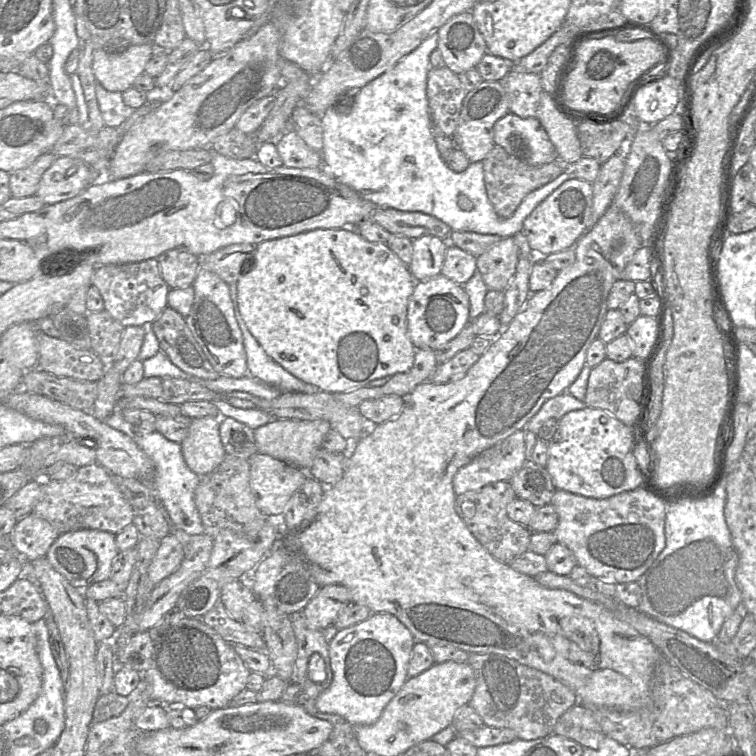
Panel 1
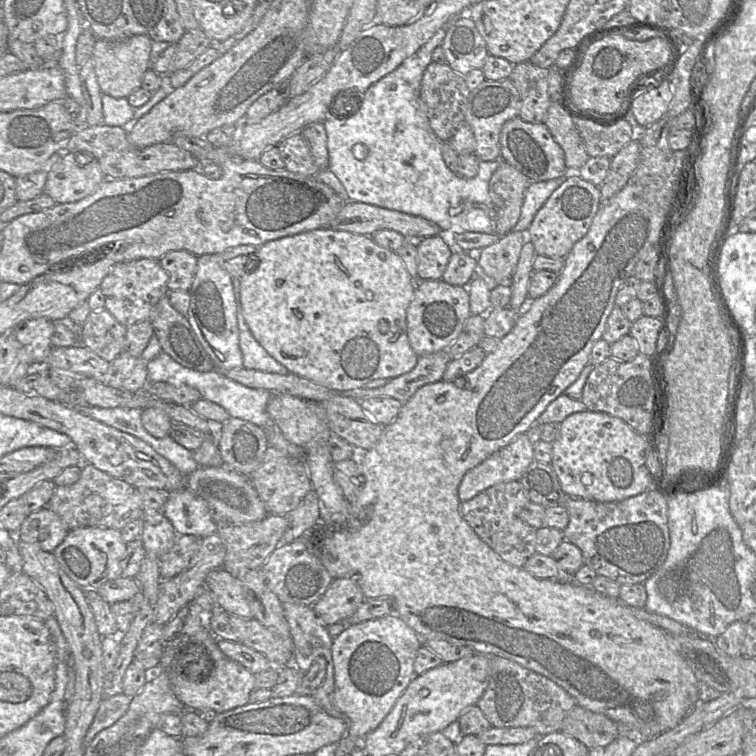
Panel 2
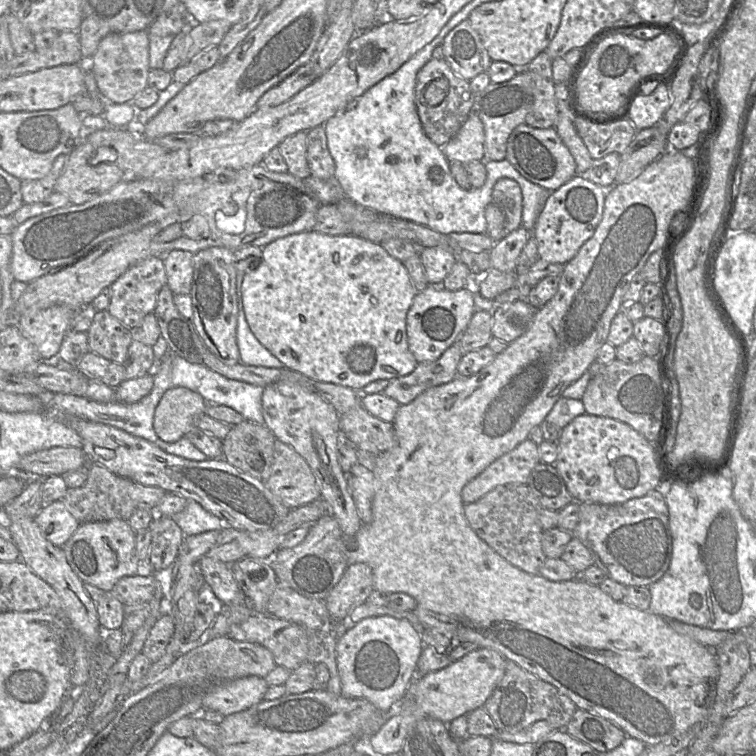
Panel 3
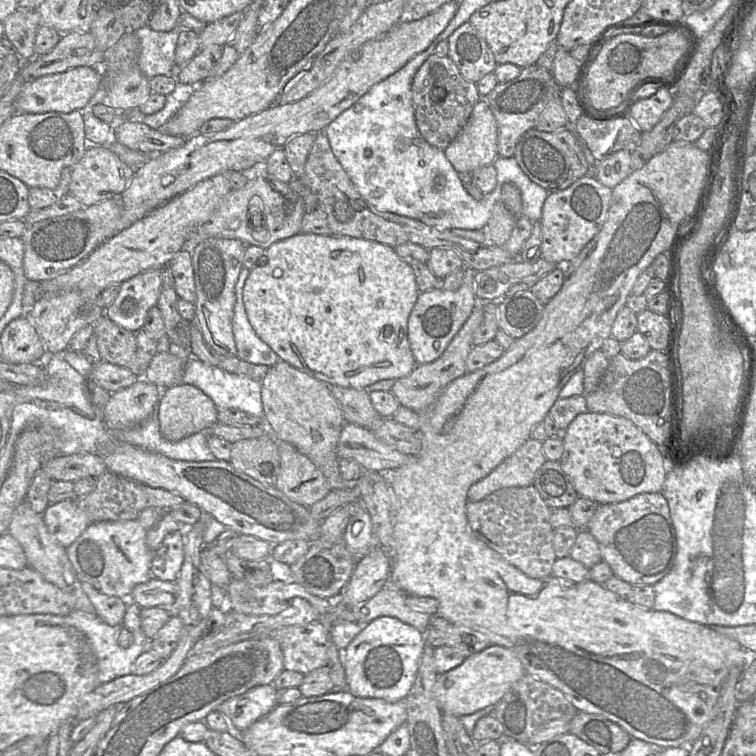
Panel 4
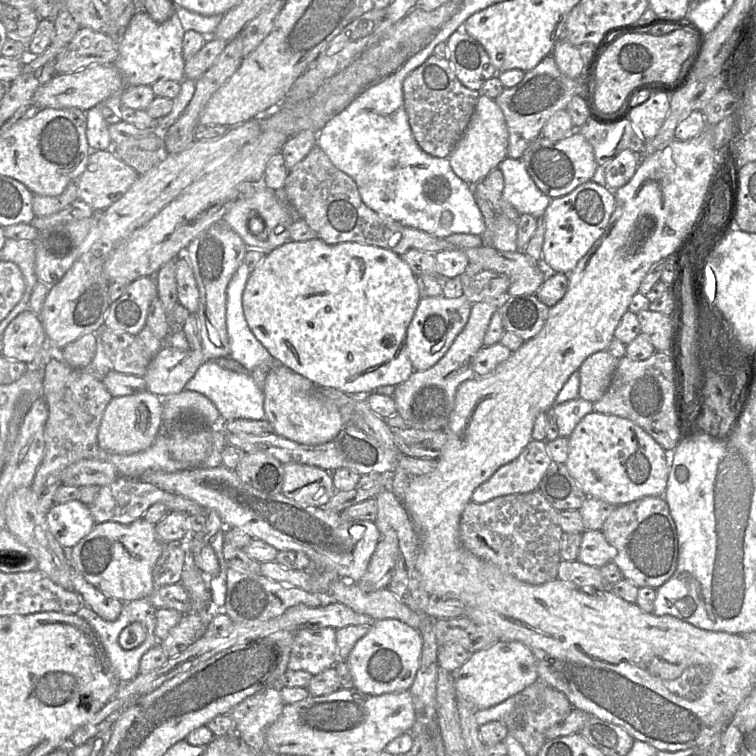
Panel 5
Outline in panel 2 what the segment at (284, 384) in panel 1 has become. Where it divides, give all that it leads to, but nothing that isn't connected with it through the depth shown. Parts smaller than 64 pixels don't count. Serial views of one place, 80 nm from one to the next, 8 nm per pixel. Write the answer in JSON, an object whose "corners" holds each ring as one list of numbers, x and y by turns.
{"corners":[[240,277,233,278,237,324,239,328,239,347,243,357,243,367,267,373,285,375,288,369,275,360,254,338,245,322,240,300]]}

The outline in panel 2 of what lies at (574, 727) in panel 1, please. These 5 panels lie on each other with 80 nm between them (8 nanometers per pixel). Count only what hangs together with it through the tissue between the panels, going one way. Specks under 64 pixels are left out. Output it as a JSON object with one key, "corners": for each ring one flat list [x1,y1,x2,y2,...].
{"corners":[[579,705,565,716,560,731,577,739,589,750,607,746,619,736,616,722]]}

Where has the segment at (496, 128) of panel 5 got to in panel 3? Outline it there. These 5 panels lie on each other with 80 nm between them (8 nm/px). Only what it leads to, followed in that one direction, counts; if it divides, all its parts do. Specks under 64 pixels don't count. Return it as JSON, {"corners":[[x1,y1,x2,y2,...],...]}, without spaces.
{"corners":[[470,113,456,135,442,147,447,160,467,164,471,161,485,161,484,127,475,113]]}

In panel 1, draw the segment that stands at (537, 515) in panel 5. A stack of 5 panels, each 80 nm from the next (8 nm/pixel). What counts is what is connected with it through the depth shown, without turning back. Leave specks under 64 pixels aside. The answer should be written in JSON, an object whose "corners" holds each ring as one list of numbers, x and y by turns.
{"corners":[[498,481,480,489,456,495,457,514,481,545,498,561,508,564,528,551,532,532,527,526,512,521,507,515,507,505,516,498,509,481]]}

